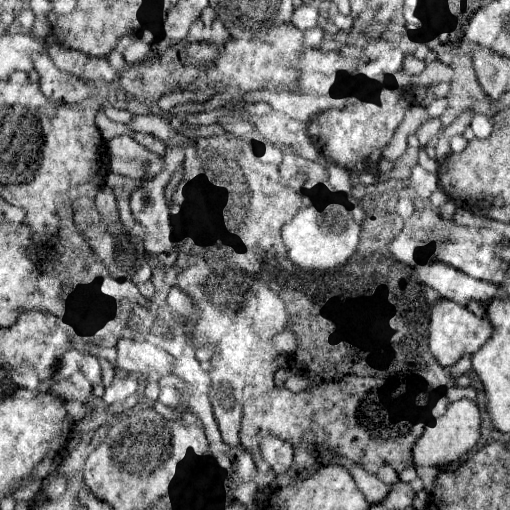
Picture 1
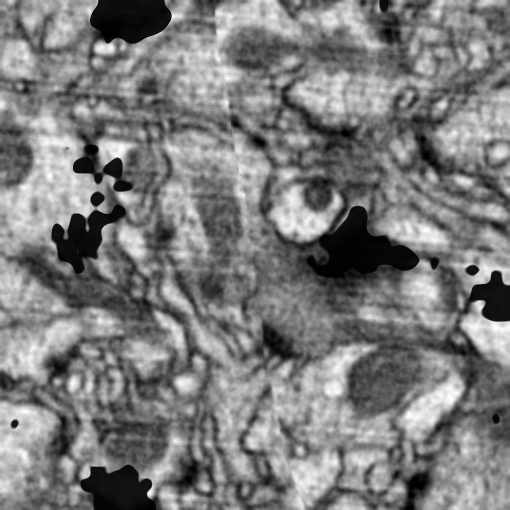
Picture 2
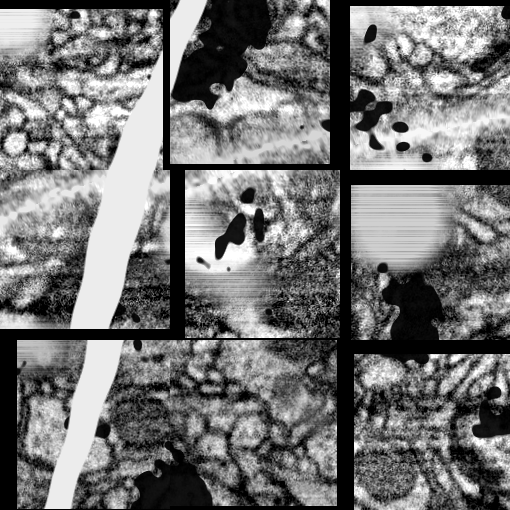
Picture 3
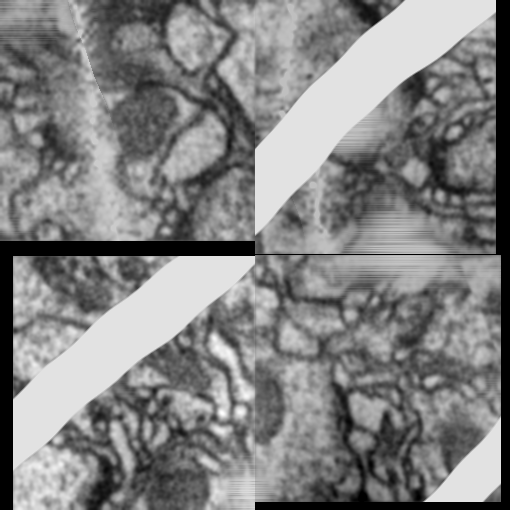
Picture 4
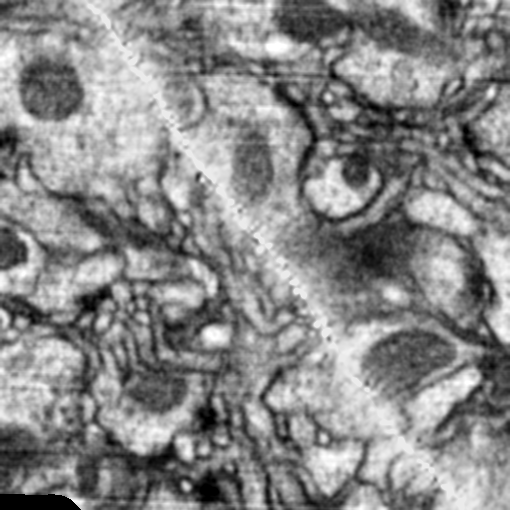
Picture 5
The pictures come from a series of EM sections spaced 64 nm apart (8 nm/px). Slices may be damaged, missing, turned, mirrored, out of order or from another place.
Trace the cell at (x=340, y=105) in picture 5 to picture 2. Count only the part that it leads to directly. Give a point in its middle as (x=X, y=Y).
(x=299, y=141)

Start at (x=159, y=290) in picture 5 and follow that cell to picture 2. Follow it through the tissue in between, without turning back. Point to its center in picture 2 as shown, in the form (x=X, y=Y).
(x=151, y=359)

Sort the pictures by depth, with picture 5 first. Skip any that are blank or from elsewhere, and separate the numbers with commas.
5, 2, 4, 1, 3

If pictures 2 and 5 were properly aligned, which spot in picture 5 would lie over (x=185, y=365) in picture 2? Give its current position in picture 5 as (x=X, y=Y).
(x=213, y=316)

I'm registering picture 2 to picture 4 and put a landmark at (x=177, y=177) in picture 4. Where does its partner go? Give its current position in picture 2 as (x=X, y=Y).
(x=417, y=428)

